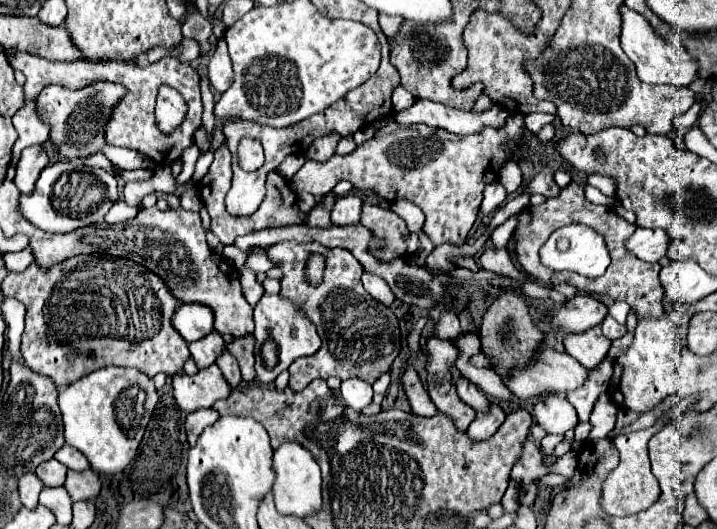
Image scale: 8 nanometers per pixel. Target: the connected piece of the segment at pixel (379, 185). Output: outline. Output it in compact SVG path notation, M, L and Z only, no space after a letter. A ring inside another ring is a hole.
M521 114L507 118L507 124L499 130L485 126L479 132L465 136L457 136L441 128L429 128L419 124L401 126L399 122L389 122L381 126L371 140L363 142L347 156L333 154L324 163L306 159L295 179L289 182L289 187L296 194L306 192L320 198L329 194L339 180L349 180L353 188L375 190L377 196L389 202L407 198L423 210L427 230L437 230L437 238L431 238L435 246L447 242L461 246L465 244L465 238L477 218L483 186L497 178L491 174L493 166L497 164L497 158L501 170L501 166L509 160L505 146L517 144L521 132Z

